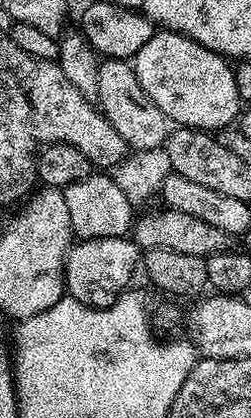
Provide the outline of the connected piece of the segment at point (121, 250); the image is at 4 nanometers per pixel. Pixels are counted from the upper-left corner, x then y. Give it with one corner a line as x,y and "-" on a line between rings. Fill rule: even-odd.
129,236
75,242
64,262
65,290
69,296
94,309
107,309
125,292
134,271
139,268
142,251

